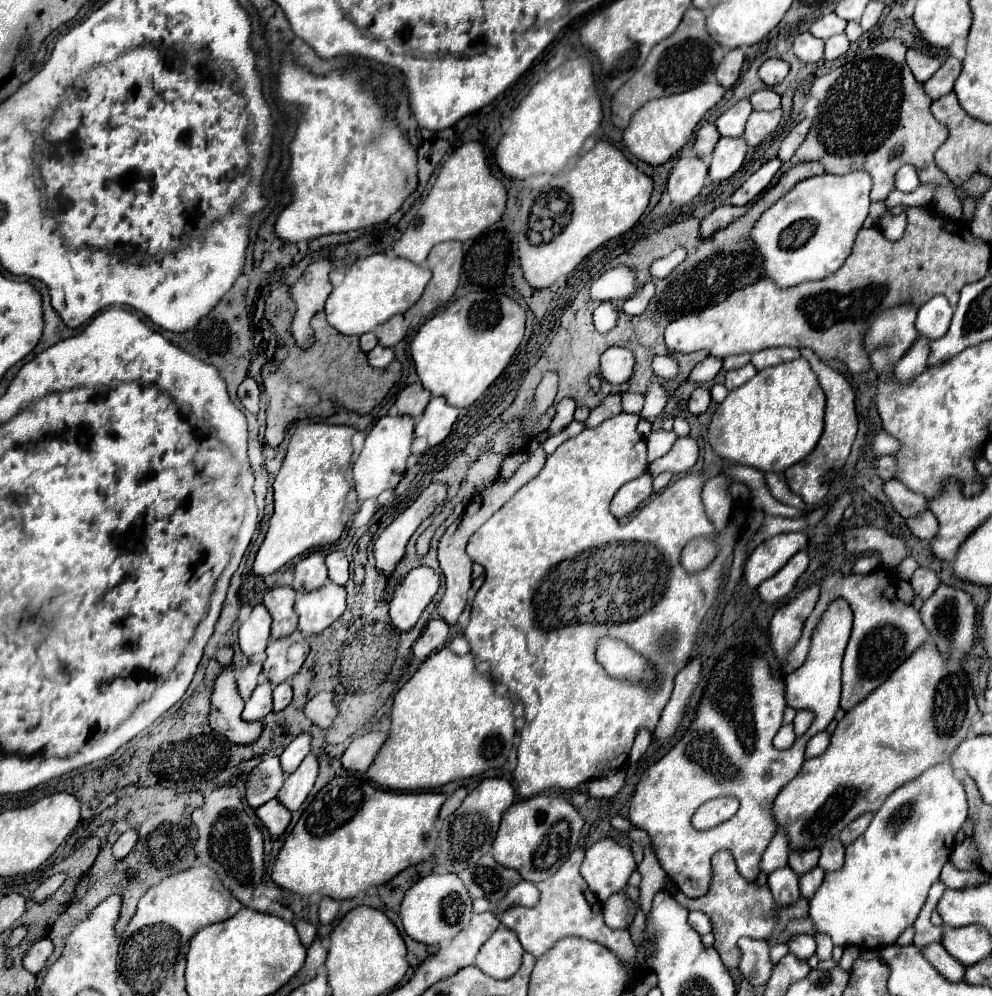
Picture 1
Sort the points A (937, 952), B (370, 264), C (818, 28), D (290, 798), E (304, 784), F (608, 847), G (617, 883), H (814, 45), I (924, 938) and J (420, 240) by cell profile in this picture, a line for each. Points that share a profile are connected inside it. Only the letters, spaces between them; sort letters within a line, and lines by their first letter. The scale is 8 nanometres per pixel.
A
B
C
D E
F G
H
I
J

